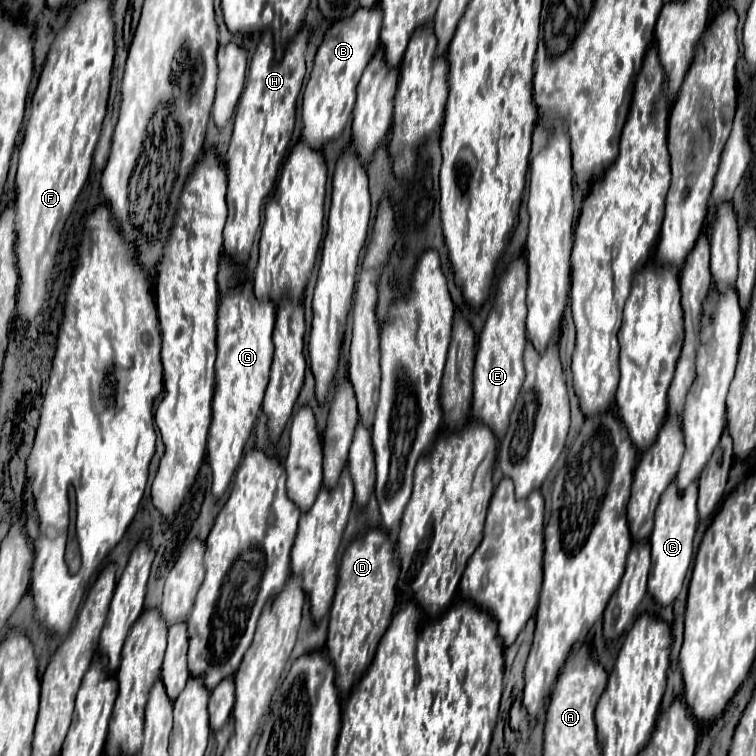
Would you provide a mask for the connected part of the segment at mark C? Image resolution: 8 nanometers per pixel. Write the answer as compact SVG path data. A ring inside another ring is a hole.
M671 481L661 495L655 511L655 525L649 537L651 543L651 569L649 569L649 593L659 605L671 605L681 591L683 579L693 559L693 535L697 529L697 483L693 481L685 491L677 489L677 481Z

